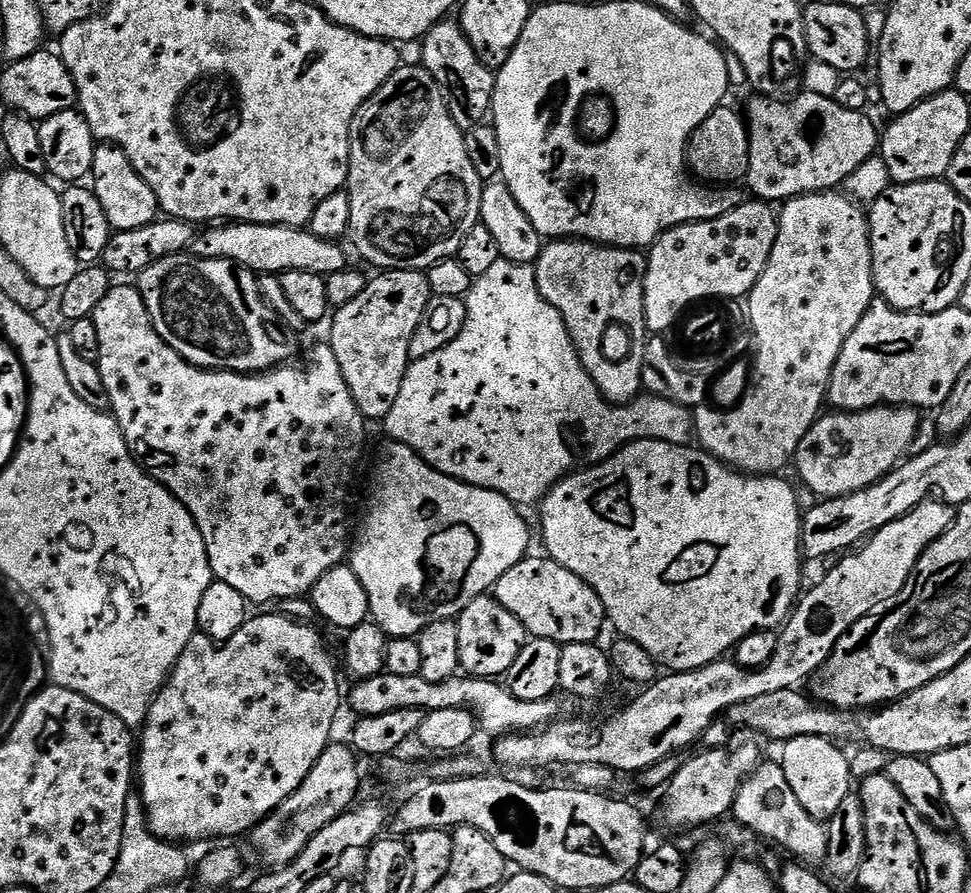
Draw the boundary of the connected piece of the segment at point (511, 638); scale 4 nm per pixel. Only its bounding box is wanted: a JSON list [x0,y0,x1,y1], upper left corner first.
[458,594,530,678]

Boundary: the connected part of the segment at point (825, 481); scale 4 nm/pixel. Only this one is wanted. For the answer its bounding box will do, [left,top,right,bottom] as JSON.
[794,406,922,498]

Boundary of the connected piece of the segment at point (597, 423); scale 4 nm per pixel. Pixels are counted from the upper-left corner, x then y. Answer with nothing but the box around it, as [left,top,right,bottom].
[382,259,694,506]

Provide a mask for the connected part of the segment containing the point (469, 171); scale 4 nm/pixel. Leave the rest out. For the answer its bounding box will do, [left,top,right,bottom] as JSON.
[346,66,485,270]

